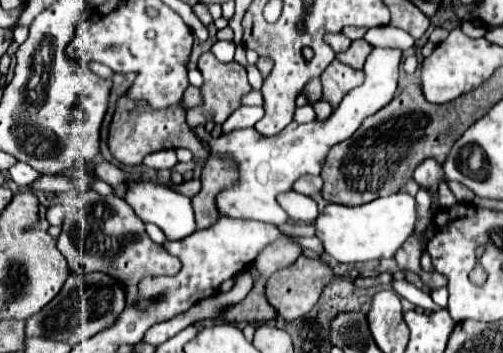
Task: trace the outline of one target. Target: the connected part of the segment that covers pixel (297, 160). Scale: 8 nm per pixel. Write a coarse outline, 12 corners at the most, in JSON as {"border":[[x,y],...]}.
{"border":[[373,49],[363,85],[325,121],[211,139],[241,181],[217,195],[231,219],[289,221],[277,195],[319,175],[397,91],[401,49]]}

